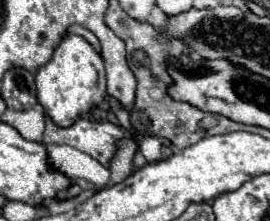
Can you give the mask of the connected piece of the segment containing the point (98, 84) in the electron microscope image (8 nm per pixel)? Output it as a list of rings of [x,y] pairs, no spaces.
[[[67,34],[55,48],[51,60],[37,70],[35,76],[37,100],[59,126],[69,126],[81,114],[99,106],[105,100],[105,68],[101,54],[77,34]]]

